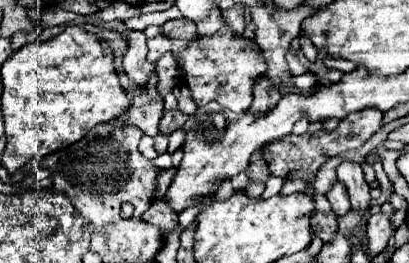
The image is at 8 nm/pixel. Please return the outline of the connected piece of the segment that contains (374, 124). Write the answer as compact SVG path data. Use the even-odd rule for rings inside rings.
M366 109L358 111L354 115L348 115L338 123L334 131L316 131L316 133L304 133L304 135L286 135L262 149L264 159L268 161L268 169L272 175L278 175L282 179L306 179L312 181L314 173L322 167L322 163L328 157L336 157L336 151L350 151L360 149L376 131L382 129L382 111L378 109Z

